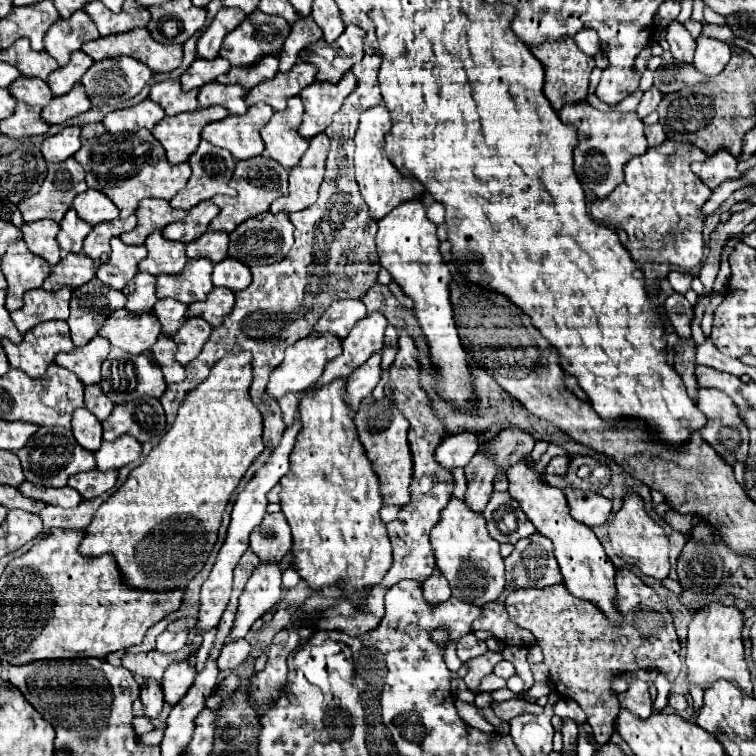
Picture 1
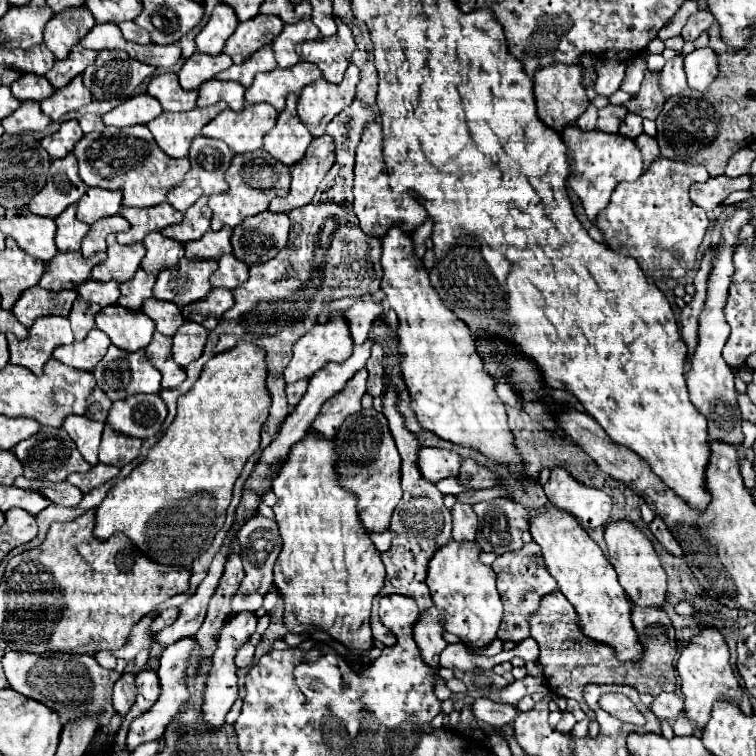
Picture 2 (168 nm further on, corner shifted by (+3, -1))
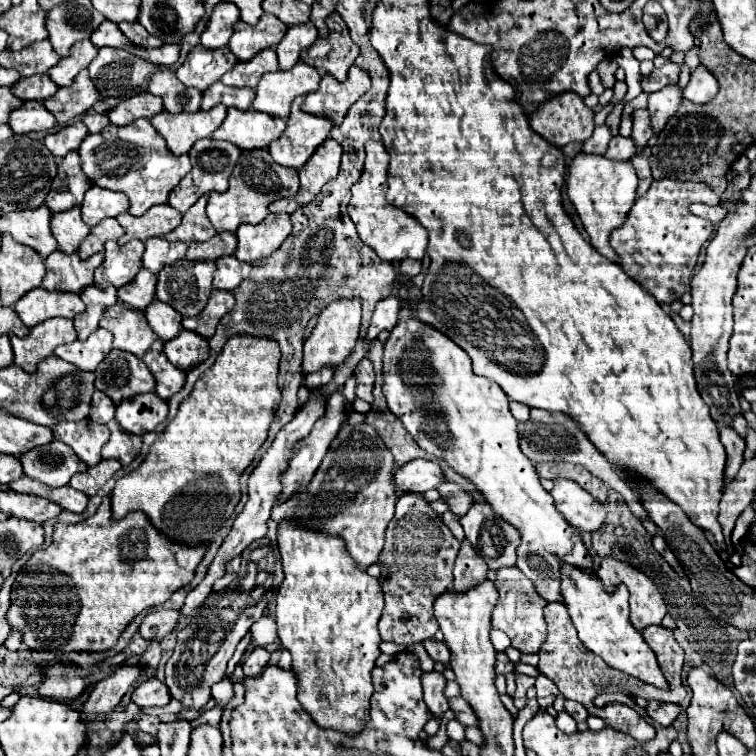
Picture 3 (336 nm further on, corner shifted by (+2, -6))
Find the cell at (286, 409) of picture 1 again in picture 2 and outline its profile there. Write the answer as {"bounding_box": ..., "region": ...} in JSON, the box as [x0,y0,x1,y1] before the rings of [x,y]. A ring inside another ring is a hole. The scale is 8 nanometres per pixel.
{"bounding_box":[287,380,309,408],"region":[[[299,380],[299,382],[293,382],[287,386],[287,400],[289,400],[291,408],[295,408],[299,404],[299,398],[303,398],[307,384],[309,384],[309,380]]]}

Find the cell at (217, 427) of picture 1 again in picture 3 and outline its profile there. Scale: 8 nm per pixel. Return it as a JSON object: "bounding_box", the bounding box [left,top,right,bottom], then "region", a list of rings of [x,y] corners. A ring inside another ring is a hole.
{"bounding_box":[110,335,280,547],"region":[[[252,335],[230,337],[214,365],[204,371],[204,375],[196,381],[194,391],[180,403],[178,415],[154,441],[142,465],[116,481],[116,487],[110,495],[114,521],[124,519],[132,511],[140,511],[162,535],[174,543],[188,547],[210,545],[216,533],[232,517],[240,499],[236,479],[252,463],[256,451],[268,437],[268,427],[280,403],[280,389],[276,385],[278,363],[280,349],[274,341]]]}

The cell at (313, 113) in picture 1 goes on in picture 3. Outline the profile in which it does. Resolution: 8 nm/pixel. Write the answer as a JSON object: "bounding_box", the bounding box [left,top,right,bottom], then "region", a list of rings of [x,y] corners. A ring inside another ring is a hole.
{"bounding_box":[302,65,368,125],"region":[[[356,65],[350,67],[348,79],[344,83],[338,83],[330,75],[324,75],[320,81],[320,89],[304,97],[302,111],[308,111],[310,115],[320,115],[338,125],[348,109],[358,101],[358,97],[368,91],[368,87],[368,73]]]}

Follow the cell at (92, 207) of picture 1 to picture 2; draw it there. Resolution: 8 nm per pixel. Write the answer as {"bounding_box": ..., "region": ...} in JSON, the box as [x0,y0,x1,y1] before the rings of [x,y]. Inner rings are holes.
{"bounding_box":[77,188,121,224],"region":[[[87,188],[83,198],[77,204],[77,218],[81,222],[93,224],[99,218],[115,216],[121,208],[121,192],[119,190],[103,190],[103,188]]]}

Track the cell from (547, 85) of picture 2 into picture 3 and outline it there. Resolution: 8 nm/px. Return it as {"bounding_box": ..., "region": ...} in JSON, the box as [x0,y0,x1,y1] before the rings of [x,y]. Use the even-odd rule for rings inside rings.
{"bounding_box":[530,93,594,147],"region":[[[564,93],[564,95],[556,95],[556,97],[540,103],[540,107],[530,115],[530,127],[538,135],[548,139],[548,143],[552,143],[556,147],[564,147],[570,141],[586,141],[592,135],[594,111],[590,107],[586,107],[582,103],[582,97],[578,97],[576,93]]]}

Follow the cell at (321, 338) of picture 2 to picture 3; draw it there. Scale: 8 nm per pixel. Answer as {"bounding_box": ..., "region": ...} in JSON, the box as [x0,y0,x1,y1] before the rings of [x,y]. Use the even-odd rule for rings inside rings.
{"bounding_box":[302,301,360,373],"region":[[[332,301],[318,317],[318,325],[314,327],[312,335],[304,343],[304,361],[302,361],[302,373],[316,373],[324,367],[336,369],[346,361],[346,357],[352,353],[354,345],[360,339],[360,301]]]}

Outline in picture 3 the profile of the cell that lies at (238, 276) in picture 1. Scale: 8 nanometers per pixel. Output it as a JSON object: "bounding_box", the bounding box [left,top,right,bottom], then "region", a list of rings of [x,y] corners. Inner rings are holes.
{"bounding_box":[214,255,252,291],"region":[[[228,255],[220,261],[216,261],[218,269],[214,273],[214,289],[222,289],[222,291],[232,291],[236,289],[252,271],[250,263],[244,263],[240,259],[236,259],[234,255]]]}

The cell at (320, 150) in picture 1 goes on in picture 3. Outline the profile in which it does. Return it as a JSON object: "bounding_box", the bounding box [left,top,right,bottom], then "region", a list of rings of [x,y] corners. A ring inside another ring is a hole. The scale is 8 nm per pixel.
{"bounding_box":[270,139,342,213],"region":[[[326,139],[312,155],[312,159],[298,171],[300,191],[290,199],[278,199],[270,205],[272,213],[294,213],[298,207],[314,201],[322,185],[338,175],[342,157],[342,145],[334,139]]]}

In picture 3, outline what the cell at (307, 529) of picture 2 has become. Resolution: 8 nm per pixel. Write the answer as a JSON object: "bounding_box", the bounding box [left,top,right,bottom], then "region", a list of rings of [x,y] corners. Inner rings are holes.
{"bounding_box":[276,523,384,735],"region":[[[278,523],[278,549],[286,575],[276,595],[278,639],[284,649],[292,653],[292,667],[300,681],[298,701],[320,727],[332,727],[352,735],[360,733],[368,719],[370,697],[374,693],[370,673],[380,655],[378,645],[382,641],[378,635],[378,619],[384,607],[380,579],[368,575],[368,571],[348,555],[344,539],[324,535],[300,523]]]}

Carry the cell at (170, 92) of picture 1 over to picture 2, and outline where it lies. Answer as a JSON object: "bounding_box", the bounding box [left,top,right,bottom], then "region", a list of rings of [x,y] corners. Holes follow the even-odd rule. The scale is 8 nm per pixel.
{"bounding_box":[149,72,197,112],"region":[[[175,72],[153,76],[149,82],[149,94],[161,102],[163,110],[171,112],[193,110],[197,102],[197,90],[183,90]]]}

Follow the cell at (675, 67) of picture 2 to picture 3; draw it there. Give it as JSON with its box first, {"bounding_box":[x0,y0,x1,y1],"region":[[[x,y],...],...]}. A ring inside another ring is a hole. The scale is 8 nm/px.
{"bounding_box":[648,83,682,133],"region":[[[678,83],[672,87],[664,87],[648,97],[648,111],[652,117],[654,133],[658,133],[666,125],[666,121],[676,113],[680,101],[682,101],[682,89]]]}

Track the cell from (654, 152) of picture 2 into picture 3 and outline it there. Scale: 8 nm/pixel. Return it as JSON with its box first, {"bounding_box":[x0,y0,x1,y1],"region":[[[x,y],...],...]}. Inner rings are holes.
{"bounding_box":[630,145,652,195],"region":[[[646,145],[642,149],[642,153],[638,153],[638,155],[634,155],[630,159],[634,169],[636,169],[636,173],[638,173],[638,179],[640,179],[640,183],[638,183],[638,195],[644,195],[648,191],[650,183],[652,183],[652,173],[650,173],[650,167],[648,167],[648,155],[650,155],[650,147]]]}

